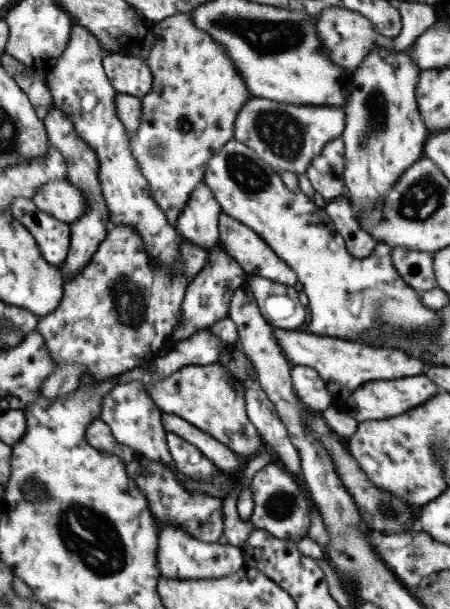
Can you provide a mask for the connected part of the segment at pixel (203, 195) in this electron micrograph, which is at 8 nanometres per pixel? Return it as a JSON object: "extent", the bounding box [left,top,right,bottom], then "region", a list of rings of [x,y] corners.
{"extent":[177,181,221,251],"region":[[[201,181],[177,217],[177,234],[207,251],[218,243],[217,221],[221,213],[211,190]]]}

